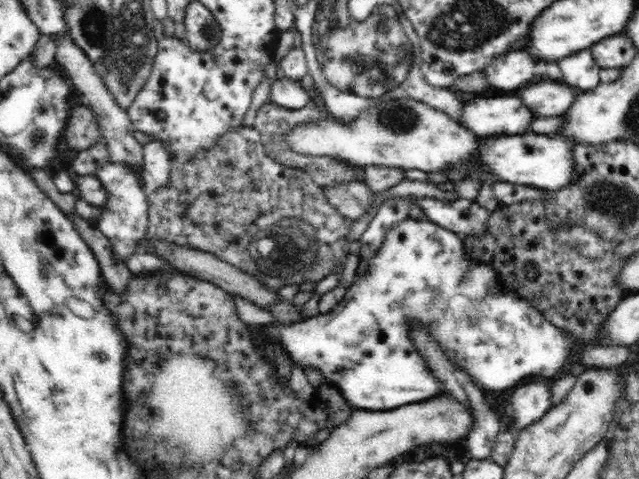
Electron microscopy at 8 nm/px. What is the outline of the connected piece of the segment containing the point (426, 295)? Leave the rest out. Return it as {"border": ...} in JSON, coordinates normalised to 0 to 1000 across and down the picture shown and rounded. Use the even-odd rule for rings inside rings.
{"border":[[[646,455],[631,457],[624,466],[618,466],[615,474],[609,474],[606,486],[603,486],[603,503],[598,505],[590,520],[590,528],[584,528],[584,541],[577,545],[579,562],[576,570],[565,580],[559,580],[557,587],[545,601],[537,626],[512,656],[498,656],[493,662],[474,666],[468,672],[459,672],[454,676],[418,676],[408,687],[408,699],[418,712],[433,716],[440,720],[446,733],[452,739],[459,758],[463,758],[474,770],[496,770],[513,800],[523,802],[527,812],[535,818],[538,833],[546,839],[556,854],[577,856],[577,858],[604,858],[612,854],[621,854],[628,846],[640,846],[659,837],[659,833],[671,833],[671,829],[685,827],[687,820],[698,820],[689,804],[689,795],[679,789],[676,775],[670,772],[668,756],[659,743],[659,735],[654,733],[643,706],[640,706],[640,691],[643,691],[643,672],[656,672],[657,678],[668,681],[674,701],[685,714],[685,720],[692,727],[692,733],[698,737],[698,745],[703,756],[709,756],[718,772],[725,772],[728,781],[737,785],[737,797],[743,806],[756,812],[759,820],[768,820],[768,816],[787,816],[787,812],[797,812],[797,808],[809,808],[812,797],[822,791],[820,800],[831,795],[831,791],[856,791],[865,795],[865,785],[872,783],[881,762],[897,762],[903,758],[906,743],[906,722],[897,718],[897,710],[887,706],[887,697],[881,689],[873,687],[872,681],[865,681],[856,666],[850,664],[850,658],[822,624],[809,620],[809,614],[803,612],[800,603],[790,603],[790,597],[784,597],[778,568],[772,559],[762,555],[751,545],[739,545],[732,541],[726,530],[726,511],[723,497],[707,480],[696,478],[682,466],[670,459],[651,459]]]}

